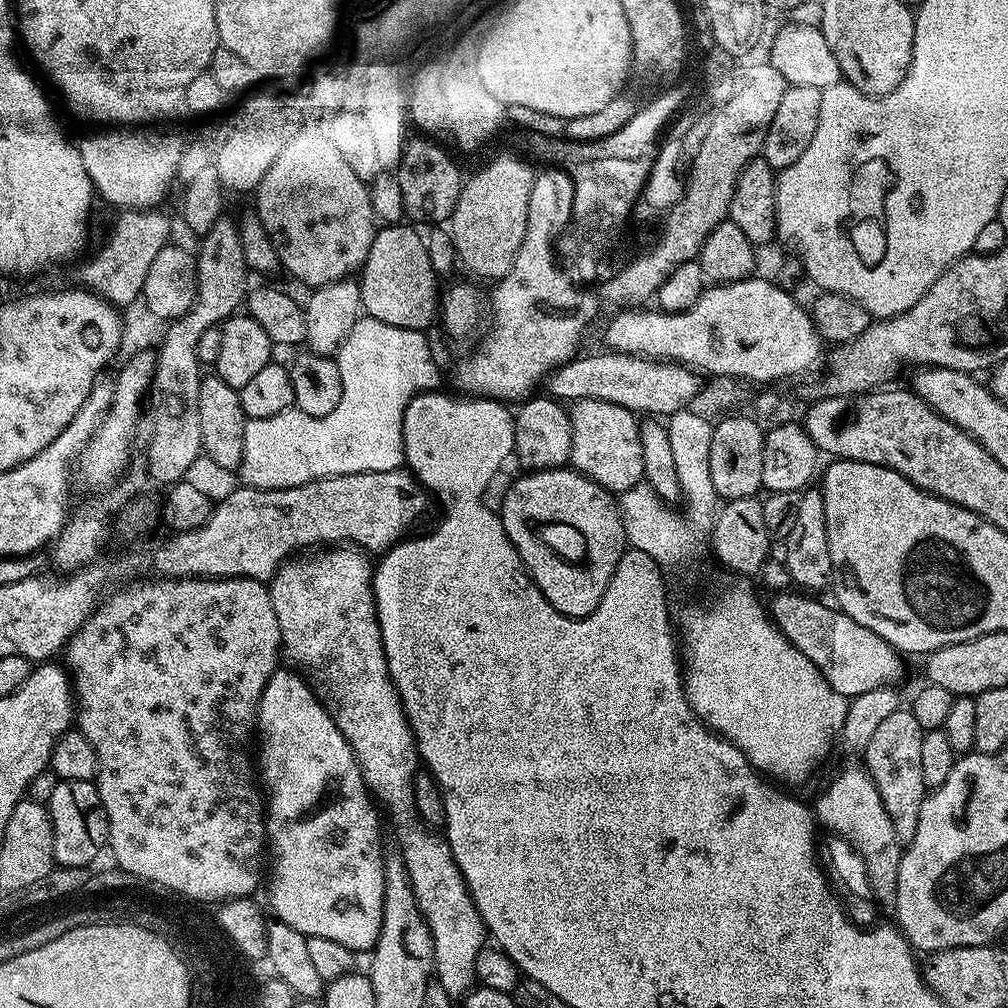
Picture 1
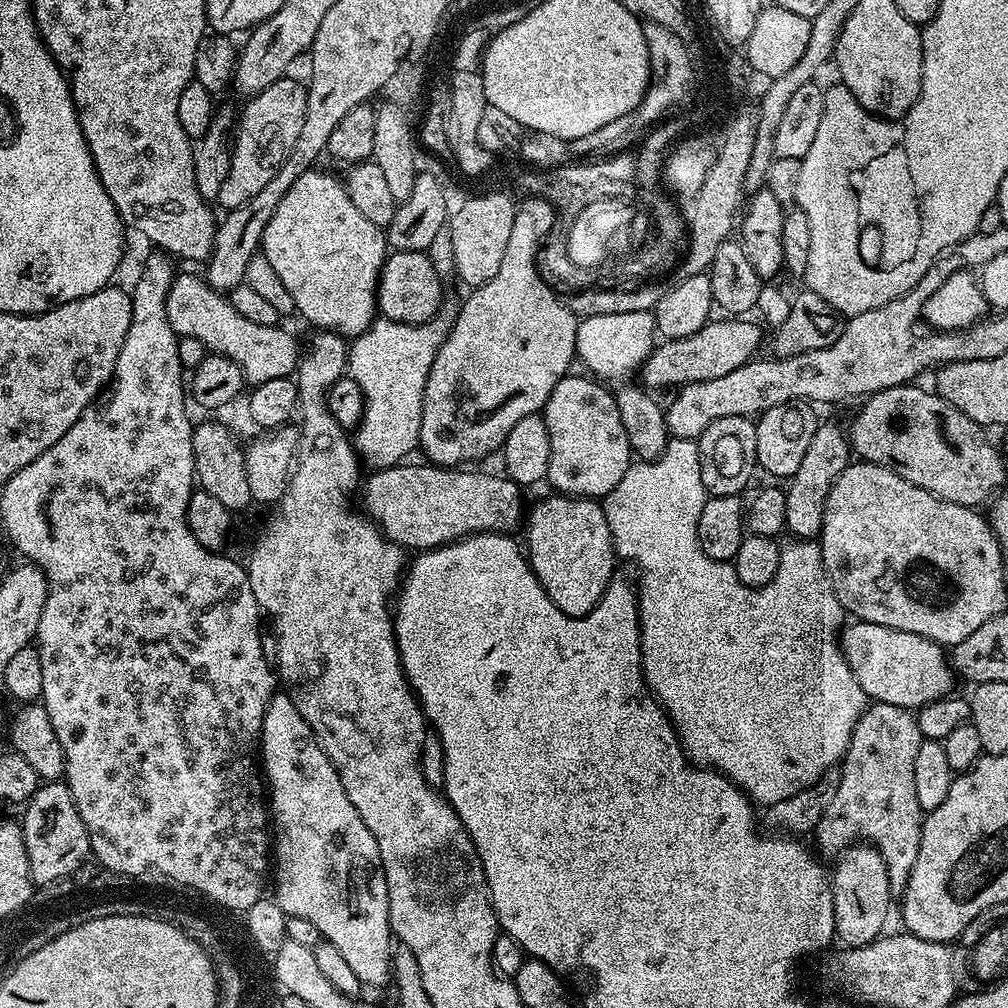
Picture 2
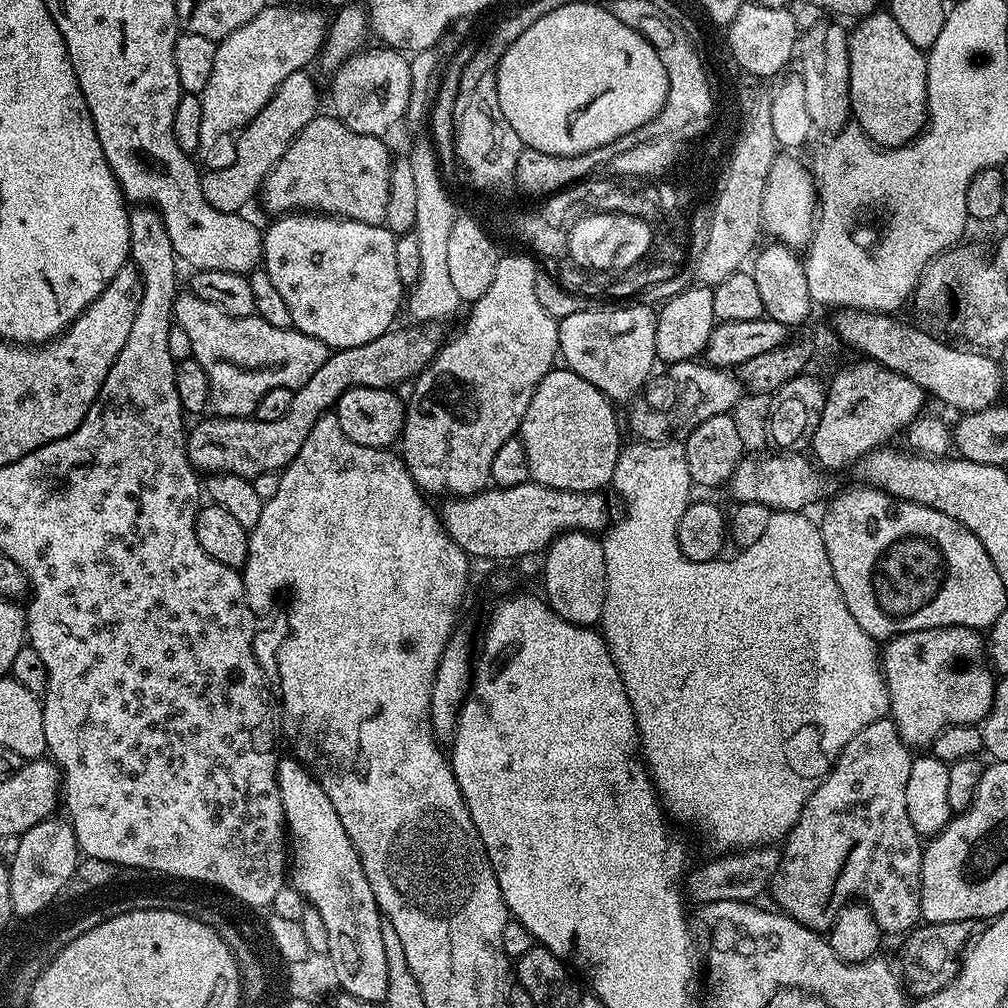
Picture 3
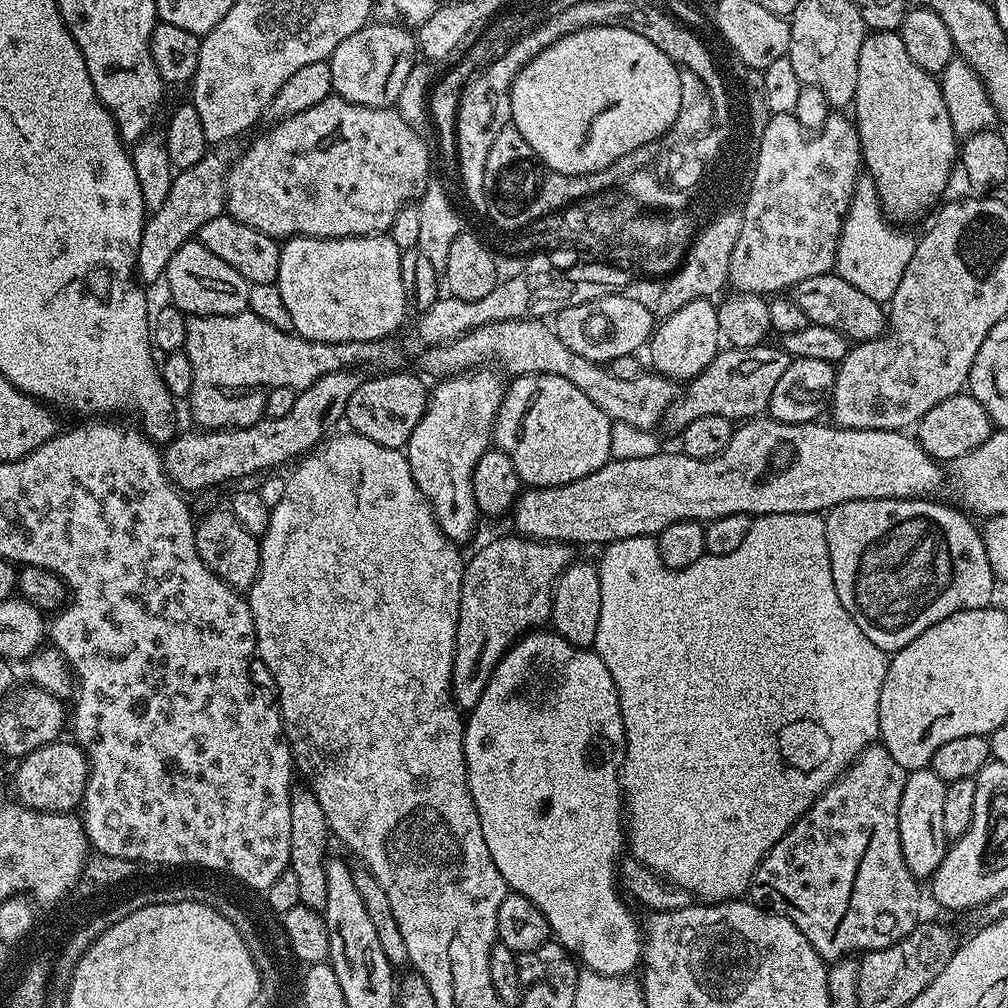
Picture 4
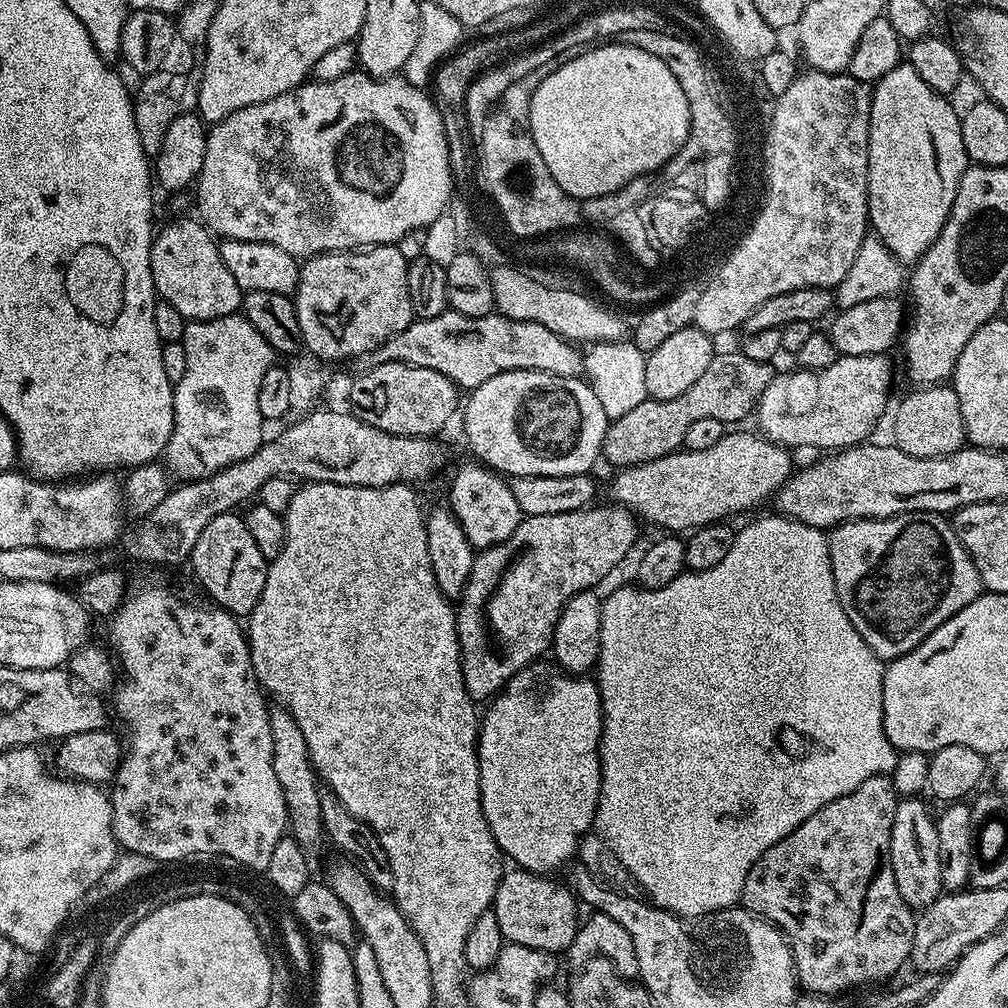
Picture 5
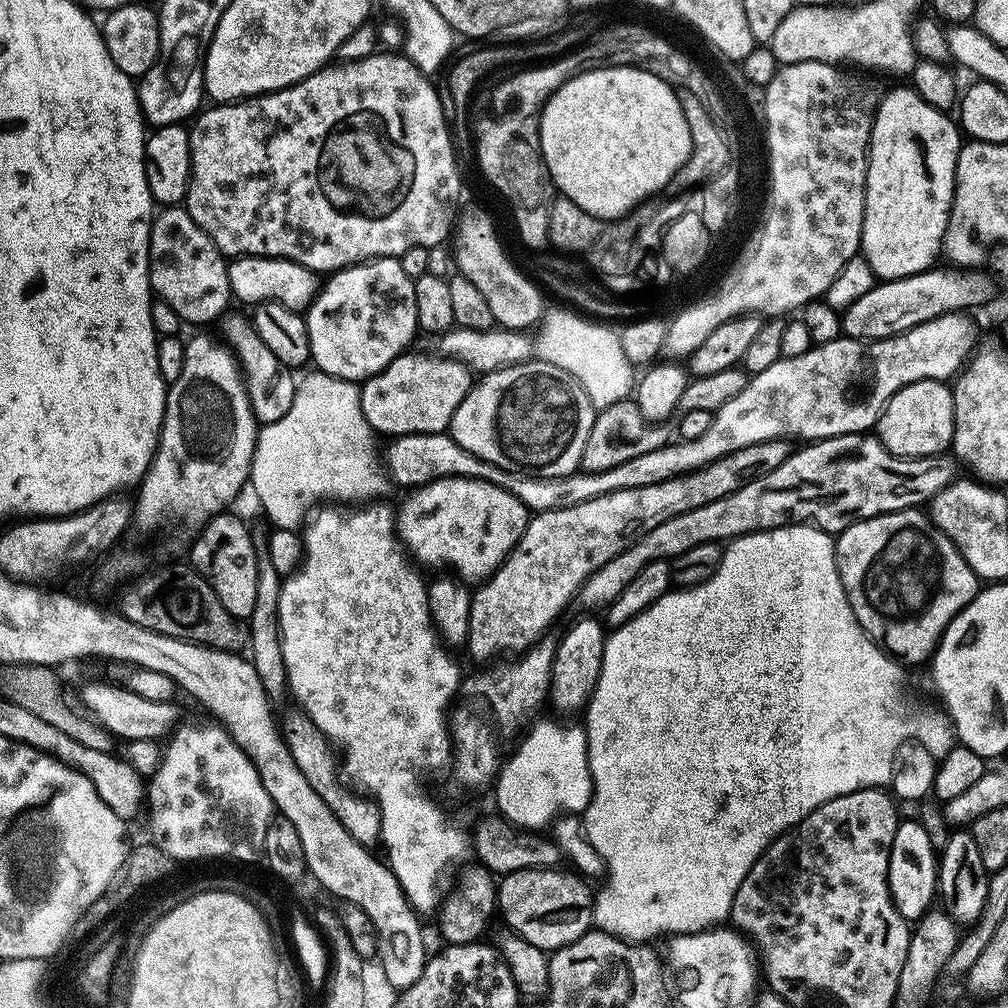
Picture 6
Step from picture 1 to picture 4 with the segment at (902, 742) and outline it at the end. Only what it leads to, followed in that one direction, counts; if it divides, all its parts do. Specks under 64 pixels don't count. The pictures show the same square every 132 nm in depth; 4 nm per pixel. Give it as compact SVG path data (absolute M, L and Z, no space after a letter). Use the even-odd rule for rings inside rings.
M877 742L869 744L854 763L846 769L843 776L827 788L816 801L808 807L808 812L796 819L794 827L785 834L775 846L764 855L758 870L752 876L750 889L751 903L770 912L776 912L779 916L786 917L814 946L814 950L826 962L835 962L853 954L877 952L886 946L905 940L915 930L920 916L920 888L916 877L910 874L910 866L906 866L906 858L902 858L902 842L898 838L898 802L902 802L902 790L906 786L908 772L894 758L890 758L890 750L886 750L883 744Z

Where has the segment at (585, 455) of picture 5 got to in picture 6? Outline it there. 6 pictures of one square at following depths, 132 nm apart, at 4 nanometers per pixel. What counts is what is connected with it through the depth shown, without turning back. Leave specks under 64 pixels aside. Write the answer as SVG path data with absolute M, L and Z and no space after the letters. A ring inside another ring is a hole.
M537 358L485 372L454 410L452 440L474 458L526 476L568 476L580 468L597 409L566 370Z

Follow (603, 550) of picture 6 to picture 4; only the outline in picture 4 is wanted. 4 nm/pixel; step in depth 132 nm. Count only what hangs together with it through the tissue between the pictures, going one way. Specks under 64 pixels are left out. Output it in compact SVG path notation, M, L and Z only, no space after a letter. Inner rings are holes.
M514 534L501 540L492 540L481 552L476 552L465 563L460 595L460 613L456 631L456 649L452 663L452 698L456 707L470 710L482 698L492 671L509 648L522 636L533 630L540 630L552 619L552 590L556 580L574 563L573 545L543 540L526 540Z

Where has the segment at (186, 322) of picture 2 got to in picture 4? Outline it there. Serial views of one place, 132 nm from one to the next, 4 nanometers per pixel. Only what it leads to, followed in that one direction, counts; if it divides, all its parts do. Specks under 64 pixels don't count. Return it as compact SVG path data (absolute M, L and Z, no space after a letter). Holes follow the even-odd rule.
M252 312L233 316L188 316L183 352L194 366L190 403L192 416L204 430L245 428L264 416L268 393L275 388L309 388L320 376L364 368L392 370L400 360L395 339L307 340L295 331L283 332Z

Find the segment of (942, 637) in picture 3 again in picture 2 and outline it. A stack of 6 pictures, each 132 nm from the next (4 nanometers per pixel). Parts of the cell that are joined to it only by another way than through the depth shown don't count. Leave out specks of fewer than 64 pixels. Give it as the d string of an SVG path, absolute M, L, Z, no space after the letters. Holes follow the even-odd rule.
M865 620L850 624L841 631L838 643L854 678L858 678L858 686L862 686L869 701L919 710L953 691L954 672L950 667L950 656L941 645L906 630L878 626Z

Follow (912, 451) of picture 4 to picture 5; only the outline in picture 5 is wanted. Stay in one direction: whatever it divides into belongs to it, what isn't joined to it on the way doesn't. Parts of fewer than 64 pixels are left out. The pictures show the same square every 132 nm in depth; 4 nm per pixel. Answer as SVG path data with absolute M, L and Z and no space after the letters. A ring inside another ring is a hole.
M740 430L725 431L724 436L718 438L717 444L709 446L707 450L677 450L656 454L639 464L619 469L612 480L611 499L621 508L631 508L643 521L646 519L664 528L660 530L684 534L689 530L701 528L703 524L723 521L731 512L744 512L747 508L762 503L766 496L775 497L776 491L787 482L794 471L793 453L763 434L736 431Z

